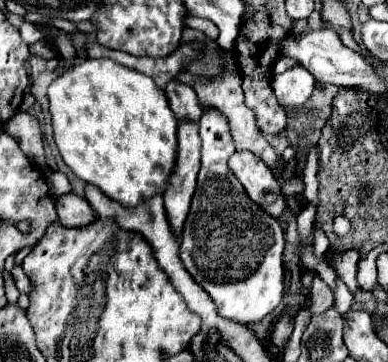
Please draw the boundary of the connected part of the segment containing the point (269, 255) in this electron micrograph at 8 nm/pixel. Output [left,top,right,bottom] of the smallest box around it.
[179,110,285,324]

